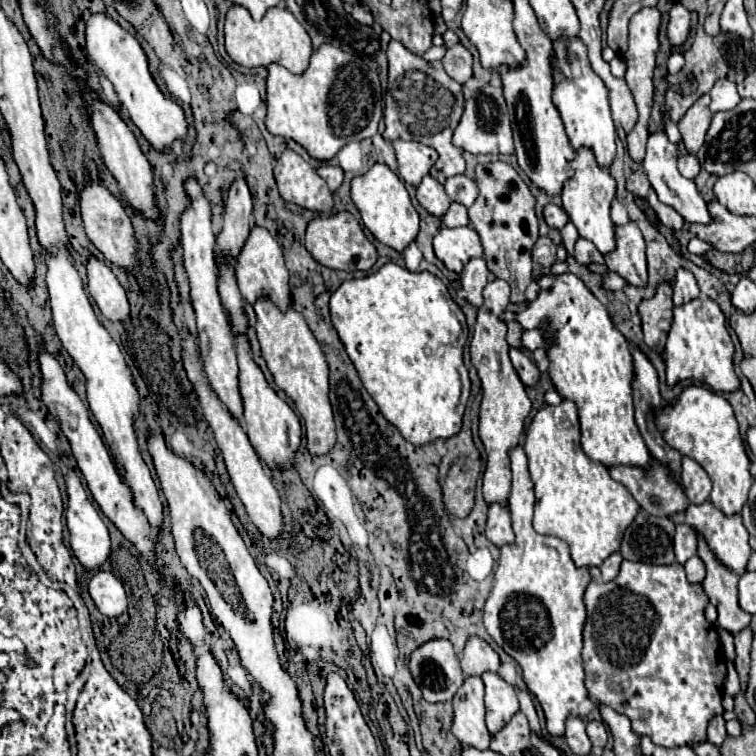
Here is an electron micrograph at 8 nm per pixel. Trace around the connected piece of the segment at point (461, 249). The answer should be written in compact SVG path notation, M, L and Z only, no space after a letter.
M441 227L433 239L433 249L435 255L443 261L443 265L455 273L461 273L469 259L483 255L479 235L469 227L457 229Z

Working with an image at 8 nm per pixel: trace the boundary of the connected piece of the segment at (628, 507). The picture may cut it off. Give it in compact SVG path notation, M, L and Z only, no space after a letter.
M573 401L545 405L527 429L525 453L537 497L535 531L567 541L577 567L599 567L611 553L619 551L623 533L641 507L625 485L613 481L601 463L591 461L583 453L579 445L577 405Z

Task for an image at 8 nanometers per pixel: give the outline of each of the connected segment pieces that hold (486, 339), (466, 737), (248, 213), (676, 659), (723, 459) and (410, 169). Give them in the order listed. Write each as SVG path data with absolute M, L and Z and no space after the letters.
M495 279L485 287L485 303L479 307L477 323L471 339L471 361L479 373L483 401L479 413L479 435L487 451L487 467L483 473L483 499L487 505L499 503L507 507L509 491L511 491L511 469L509 469L509 449L519 443L519 435L523 431L525 417L531 411L531 401L525 393L519 375L515 373L509 359L507 345L507 323L501 319L505 307L509 305L509 285L503 279Z
M465 677L463 685L453 697L453 735L461 745L475 749L489 749L491 733L485 727L483 681L479 677Z
M237 177L231 183L227 195L229 197L225 203L223 227L221 227L221 233L217 233L217 245L221 245L221 249L229 249L235 261L237 253L241 251L241 245L245 243L245 237L249 235L251 217L253 217L251 193L249 193L247 181L243 177Z
M623 561L621 573L609 583L591 581L583 595L587 621L583 627L585 687L593 703L609 705L627 715L637 735L649 735L663 747L697 745L707 741L711 717L721 715L723 681L727 667L719 659L717 629L707 623L703 611L709 603L703 587L689 583L683 565L647 565Z
M691 385L681 393L675 405L657 411L655 421L665 441L673 449L677 449L685 457L695 459L707 471L713 481L709 501L727 517L741 513L743 505L747 503L747 493L753 485L753 479L749 475L751 463L745 453L745 445L739 435L731 405L719 393L713 393L711 389L705 389L701 385Z
M393 141L397 163L399 163L399 175L409 185L419 185L421 179L429 173L433 163L437 161L437 151L433 147L415 143L415 141Z

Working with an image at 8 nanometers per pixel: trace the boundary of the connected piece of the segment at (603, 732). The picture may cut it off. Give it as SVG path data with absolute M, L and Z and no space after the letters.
M589 721L587 723L587 735L593 741L593 751L601 751L607 743L607 729L603 721Z

